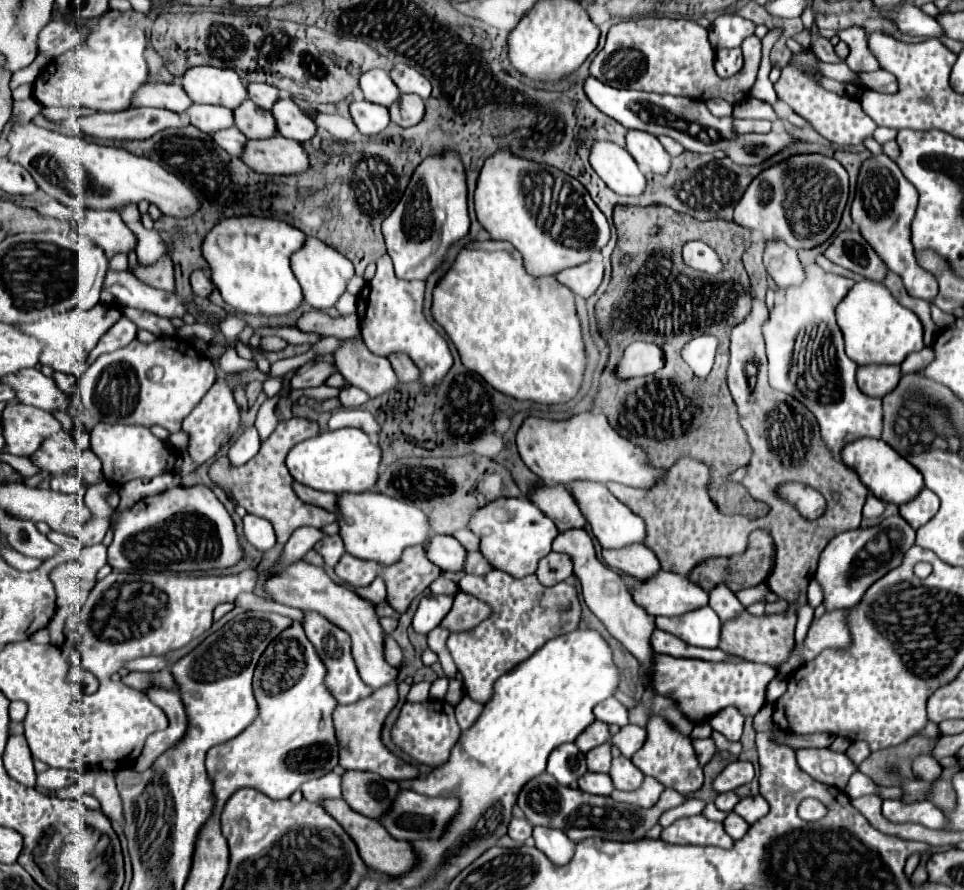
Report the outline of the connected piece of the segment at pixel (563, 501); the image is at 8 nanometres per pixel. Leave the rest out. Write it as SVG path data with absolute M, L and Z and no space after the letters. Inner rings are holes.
M550 483L542 489L532 491L530 501L538 503L538 507L542 507L542 511L556 523L558 531L586 525L586 517L582 517L582 511L580 511L576 499L560 483Z

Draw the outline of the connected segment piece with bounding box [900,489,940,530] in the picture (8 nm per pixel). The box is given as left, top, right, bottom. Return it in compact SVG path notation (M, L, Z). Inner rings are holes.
M924 489L916 499L900 507L900 515L910 523L910 527L917 530L920 525L924 525L936 515L938 505L940 505L938 497L930 489Z

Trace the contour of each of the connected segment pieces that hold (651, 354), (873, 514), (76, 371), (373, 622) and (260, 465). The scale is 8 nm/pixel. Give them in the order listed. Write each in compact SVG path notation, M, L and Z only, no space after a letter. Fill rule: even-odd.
M636 341L626 347L624 359L618 365L620 377L642 377L658 371L658 367L664 365L664 353L654 343Z
M870 495L870 499L864 505L862 515L864 515L864 519L876 519L876 517L880 517L884 513L884 509L886 509L886 503L880 501L880 499L876 499L874 495Z
M98 303L98 305L94 305L94 307L88 309L88 311L82 311L82 309L76 307L72 309L72 311L48 313L48 315L36 317L36 319L32 319L32 321L18 323L16 329L22 331L22 333L26 333L28 337L36 337L38 341L44 343L42 359L40 359L42 365L50 365L54 371L72 373L72 375L80 377L80 375L86 371L86 357L88 357L88 353L96 347L96 343L100 341L100 337L102 337L114 323L118 323L120 317L122 317L122 313L120 313L120 309L118 309L116 305ZM42 322L49 326L52 325L52 329L48 329L46 325L42 325Z
M298 561L286 569L282 569L278 575L266 579L264 591L272 593L276 603L296 607L302 611L316 611L320 615L326 615L334 625L348 631L352 637L352 657L356 661L358 673L362 681L372 687L374 691L396 681L398 669L390 667L384 659L384 629L380 625L380 617L376 613L376 603L370 603L368 599L362 599L352 589L336 585L320 567L314 567L310 563Z
M292 417L288 421L278 421L276 429L272 431L272 435L262 443L260 451L256 453L256 457L252 457L248 463L236 467L230 463L228 455L224 457L218 457L212 465L210 465L210 479L224 489L224 493L236 503L236 505L242 505L248 513L254 513L258 517L264 517L272 523L274 531L276 531L276 541L280 545L284 545L290 535L298 529L298 527L304 527L304 525L312 525L312 527L318 527L322 529L324 525L328 523L334 523L336 521L336 515L322 509L322 507L316 507L316 505L310 505L310 503L304 503L292 489L292 475L288 473L288 467L284 463L288 451L306 441L306 439L312 439L320 435L320 427L316 421L308 421L304 417Z

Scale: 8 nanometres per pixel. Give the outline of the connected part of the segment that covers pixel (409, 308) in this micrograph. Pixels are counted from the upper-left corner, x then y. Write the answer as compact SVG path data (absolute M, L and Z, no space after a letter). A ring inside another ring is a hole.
M382 255L376 261L376 275L364 285L360 293L358 315L366 347L374 355L382 357L388 357L390 353L408 355L420 367L420 379L424 385L438 383L452 367L452 353L448 343L424 317L424 281L398 279L388 255Z

